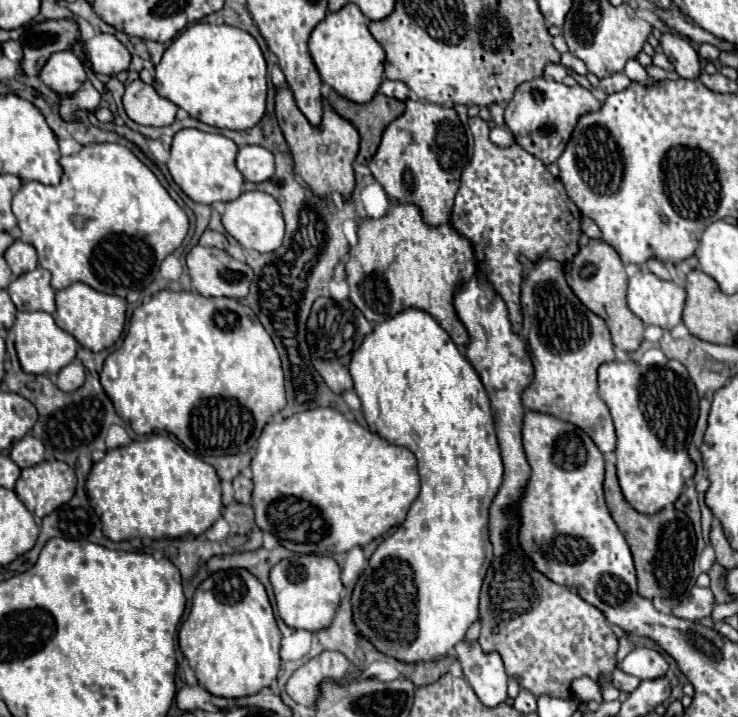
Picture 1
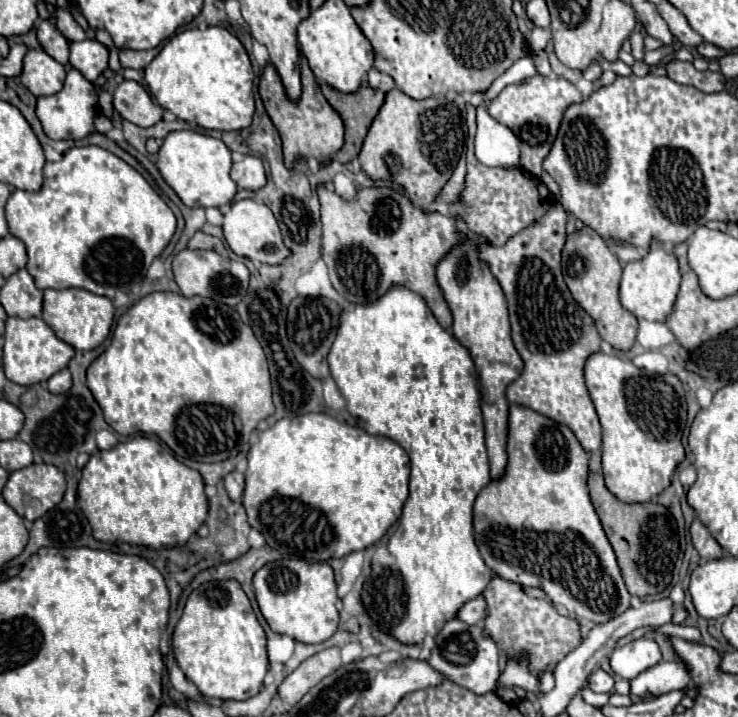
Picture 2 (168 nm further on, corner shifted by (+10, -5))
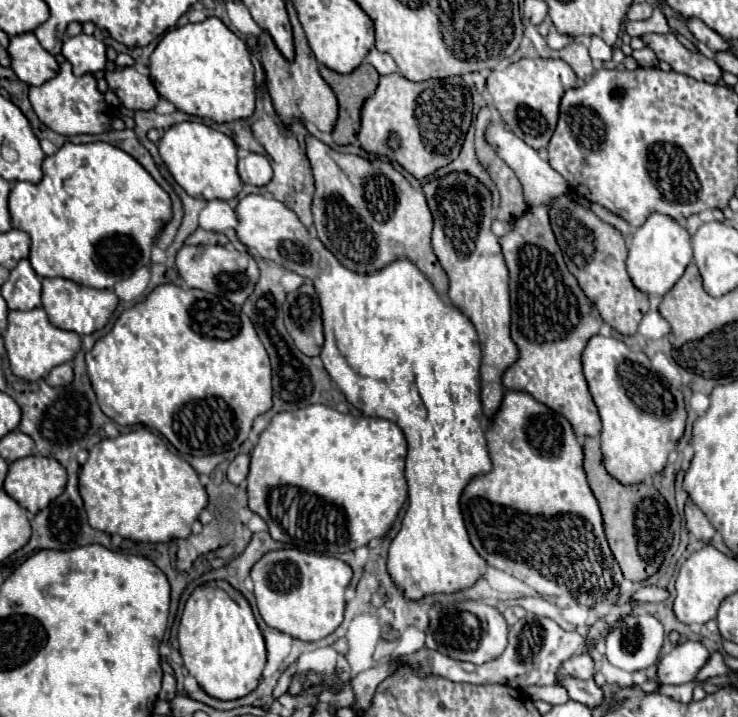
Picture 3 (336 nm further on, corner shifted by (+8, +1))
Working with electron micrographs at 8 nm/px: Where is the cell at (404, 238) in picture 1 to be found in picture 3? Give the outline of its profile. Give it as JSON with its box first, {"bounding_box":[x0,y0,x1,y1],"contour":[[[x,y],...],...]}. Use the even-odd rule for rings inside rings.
{"bounding_box":[306,136,448,294],"contour":[[[306,136],[306,154],[312,164],[314,174],[314,198],[312,198],[312,214],[314,214],[314,228],[318,238],[324,242],[328,250],[346,266],[356,272],[374,272],[376,268],[384,268],[392,260],[400,256],[408,256],[426,276],[432,280],[436,292],[446,294],[448,290],[448,276],[442,270],[436,254],[432,252],[430,234],[432,234],[432,214],[428,210],[426,198],[420,190],[414,190],[410,182],[398,172],[390,160],[386,158],[362,158],[356,154],[342,154],[332,150],[328,144],[320,142],[316,136]]]}

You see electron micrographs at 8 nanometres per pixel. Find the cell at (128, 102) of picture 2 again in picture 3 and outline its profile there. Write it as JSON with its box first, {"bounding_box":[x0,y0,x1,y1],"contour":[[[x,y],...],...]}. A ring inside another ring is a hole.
{"bounding_box":[106,66,160,110],"contour":[[[134,66],[106,72],[106,82],[120,102],[130,110],[152,110],[158,104],[160,96],[156,96],[152,80],[140,74]]]}

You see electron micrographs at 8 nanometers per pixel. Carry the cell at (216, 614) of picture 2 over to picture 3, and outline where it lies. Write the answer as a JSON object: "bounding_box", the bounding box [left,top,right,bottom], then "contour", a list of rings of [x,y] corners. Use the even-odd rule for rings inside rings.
{"bounding_box":[178,580,266,700],"contour":[[[216,580],[198,586],[182,612],[178,642],[184,666],[200,688],[218,700],[236,700],[250,694],[266,666],[266,646],[248,600],[228,582]]]}

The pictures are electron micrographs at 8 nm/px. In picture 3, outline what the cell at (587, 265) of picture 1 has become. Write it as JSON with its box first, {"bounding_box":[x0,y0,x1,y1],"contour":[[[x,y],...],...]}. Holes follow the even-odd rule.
{"bounding_box":[548,194,650,336],"contour":[[[564,194],[552,198],[548,206],[550,206],[548,208],[550,226],[554,230],[558,246],[562,248],[564,262],[568,270],[576,276],[584,294],[598,308],[604,322],[608,322],[614,330],[618,330],[624,336],[636,334],[638,330],[636,326],[640,324],[642,316],[648,312],[650,302],[648,296],[632,284],[626,272],[628,248],[624,236],[614,226],[602,222],[590,208],[584,208],[582,204],[570,200]]]}

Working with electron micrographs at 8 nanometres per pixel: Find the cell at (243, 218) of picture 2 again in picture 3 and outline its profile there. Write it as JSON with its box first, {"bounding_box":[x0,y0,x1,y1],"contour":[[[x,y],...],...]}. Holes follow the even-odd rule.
{"bounding_box":[238,194,492,600],"contour":[[[248,194],[246,198],[240,200],[238,208],[238,238],[242,244],[246,244],[248,248],[252,248],[256,254],[260,254],[262,258],[266,260],[274,260],[276,264],[304,276],[304,278],[310,278],[312,284],[314,284],[314,290],[320,298],[320,306],[322,306],[322,326],[324,326],[324,344],[322,344],[322,352],[320,352],[320,358],[324,362],[324,368],[326,372],[330,374],[330,378],[338,384],[338,388],[344,392],[346,400],[352,404],[352,406],[360,406],[360,410],[366,414],[366,416],[378,416],[378,418],[386,418],[390,422],[396,422],[404,436],[408,434],[406,442],[408,442],[408,456],[406,456],[406,480],[408,480],[408,510],[404,514],[404,520],[402,520],[402,528],[398,532],[398,536],[392,540],[392,546],[390,546],[390,554],[388,554],[388,570],[390,570],[390,576],[392,580],[404,590],[406,598],[410,600],[416,600],[424,594],[436,594],[436,592],[456,592],[456,590],[462,590],[462,588],[468,588],[472,586],[482,570],[486,568],[484,560],[480,560],[480,556],[476,556],[476,550],[472,548],[470,540],[468,540],[468,534],[466,534],[466,528],[464,528],[464,520],[460,516],[460,492],[464,490],[464,484],[468,484],[468,480],[472,480],[474,476],[478,474],[486,474],[492,470],[492,464],[490,464],[490,458],[488,458],[488,448],[486,448],[486,436],[484,436],[484,428],[486,428],[486,418],[484,418],[484,412],[482,412],[482,402],[480,402],[480,365],[481,365],[481,346],[478,342],[478,334],[476,334],[476,328],[474,324],[470,322],[470,318],[460,310],[456,308],[452,302],[448,302],[448,298],[440,296],[434,286],[430,284],[430,280],[408,260],[408,258],[398,258],[390,264],[386,264],[384,268],[380,270],[374,270],[374,272],[368,272],[368,274],[360,274],[360,272],[354,272],[354,270],[348,270],[344,268],[338,258],[316,238],[312,236],[306,226],[298,220],[298,216],[282,202],[274,200],[274,198],[264,198],[260,194]]]}

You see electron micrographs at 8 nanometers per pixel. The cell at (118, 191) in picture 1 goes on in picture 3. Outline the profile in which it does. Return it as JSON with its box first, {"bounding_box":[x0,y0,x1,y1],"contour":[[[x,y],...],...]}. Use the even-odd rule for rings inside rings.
{"bounding_box":[8,140,172,288],"contour":[[[40,140],[40,146],[46,156],[52,154],[42,162],[44,178],[38,184],[14,182],[8,200],[12,226],[28,232],[32,238],[30,264],[36,274],[40,278],[60,276],[92,288],[112,288],[134,270],[148,266],[154,238],[160,226],[172,216],[170,196],[156,184],[156,180],[130,154],[106,142],[66,142],[58,150],[50,140]]]}

